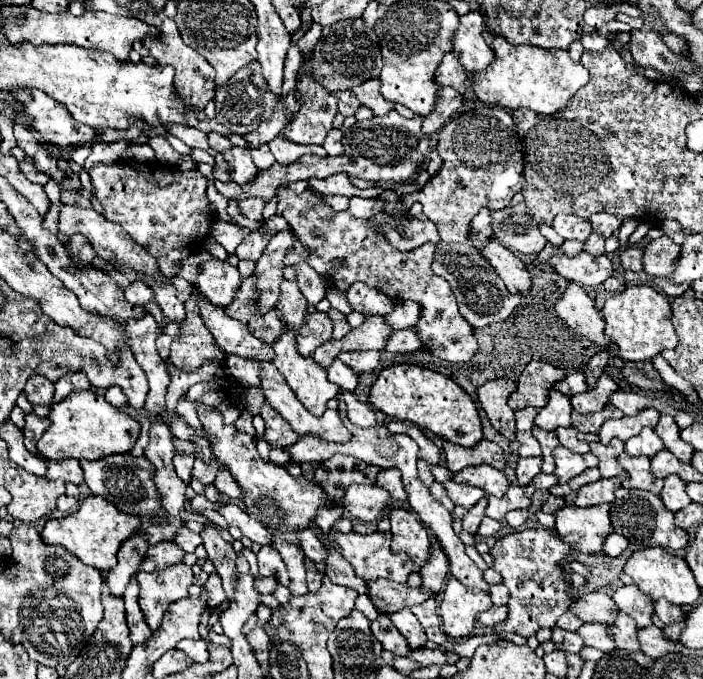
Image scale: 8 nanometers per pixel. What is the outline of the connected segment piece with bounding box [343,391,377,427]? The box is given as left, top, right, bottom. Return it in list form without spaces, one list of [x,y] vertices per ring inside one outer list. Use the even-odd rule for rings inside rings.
[[[343,391],[343,399],[347,403],[347,415],[353,425],[357,425],[357,427],[375,427],[377,425],[375,413],[369,409],[367,403],[357,401],[357,397],[351,391]]]

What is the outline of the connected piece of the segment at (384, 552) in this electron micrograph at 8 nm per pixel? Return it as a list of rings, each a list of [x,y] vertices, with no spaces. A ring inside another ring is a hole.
[[[345,533],[337,537],[337,543],[343,549],[343,557],[351,563],[355,569],[355,575],[365,581],[375,579],[389,579],[395,583],[405,583],[409,573],[415,571],[413,561],[405,553],[393,555],[391,545],[391,533]]]

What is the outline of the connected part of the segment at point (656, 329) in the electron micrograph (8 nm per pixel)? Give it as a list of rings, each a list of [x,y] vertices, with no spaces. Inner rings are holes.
[[[631,285],[621,293],[607,299],[603,307],[605,333],[619,345],[619,357],[623,361],[651,361],[663,349],[675,349],[677,335],[671,323],[671,305],[665,295],[649,285]]]

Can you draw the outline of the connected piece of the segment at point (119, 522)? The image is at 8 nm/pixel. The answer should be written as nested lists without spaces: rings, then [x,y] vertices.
[[[89,495],[81,503],[79,511],[61,519],[49,519],[41,531],[41,539],[45,541],[45,545],[65,547],[69,553],[79,557],[85,565],[91,565],[99,571],[109,571],[117,563],[115,555],[121,543],[129,539],[137,531],[139,525],[141,525],[139,517],[131,517],[119,511],[117,507],[113,507],[109,501],[105,501],[99,495]]]

